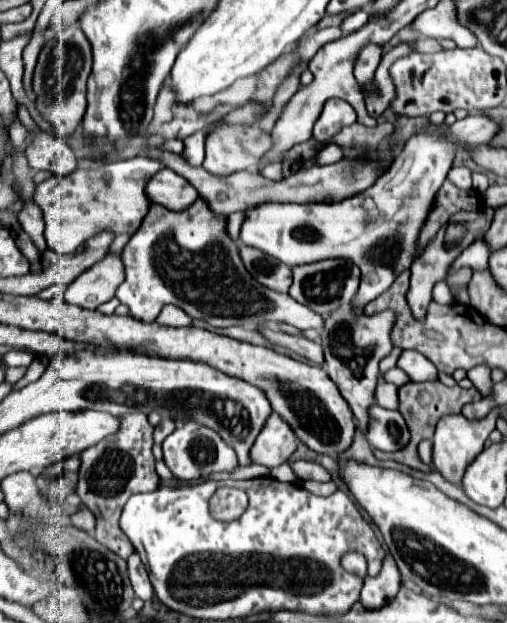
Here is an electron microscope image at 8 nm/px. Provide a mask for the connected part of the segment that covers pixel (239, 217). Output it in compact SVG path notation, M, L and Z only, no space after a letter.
M233 212L233 214L229 216L229 220L227 220L227 232L229 232L229 236L231 236L233 240L239 238L239 230L241 230L243 218L245 218L245 212Z

